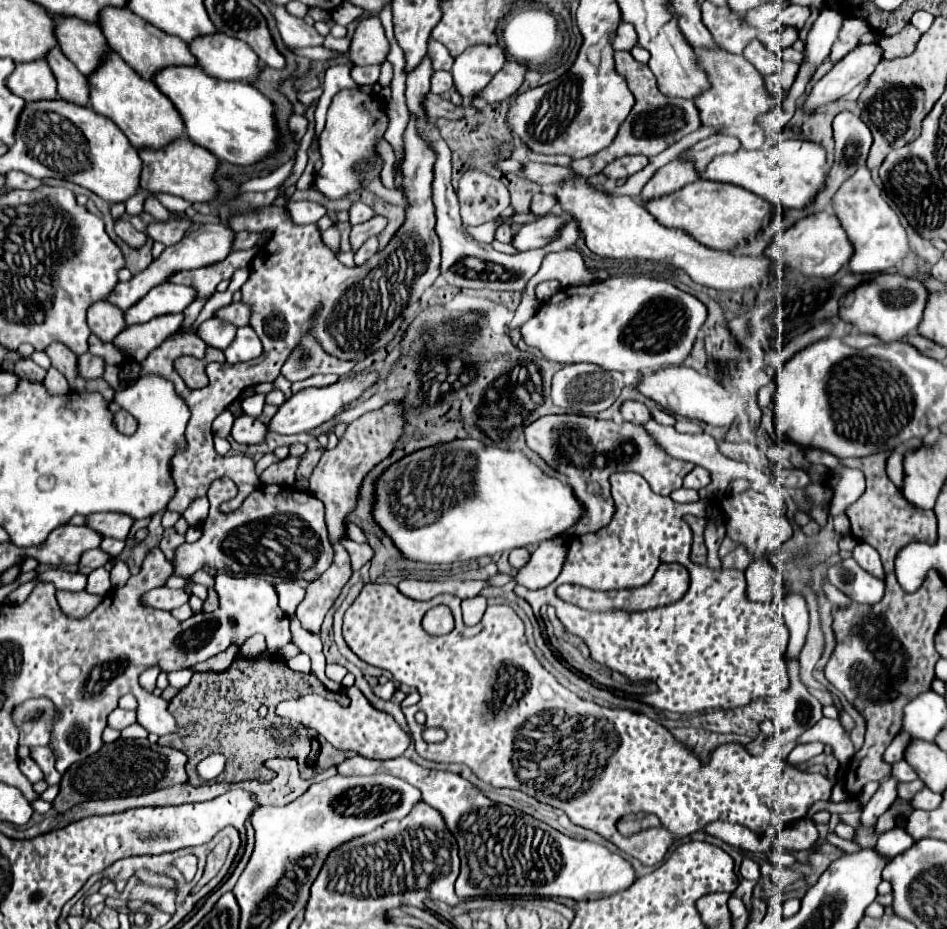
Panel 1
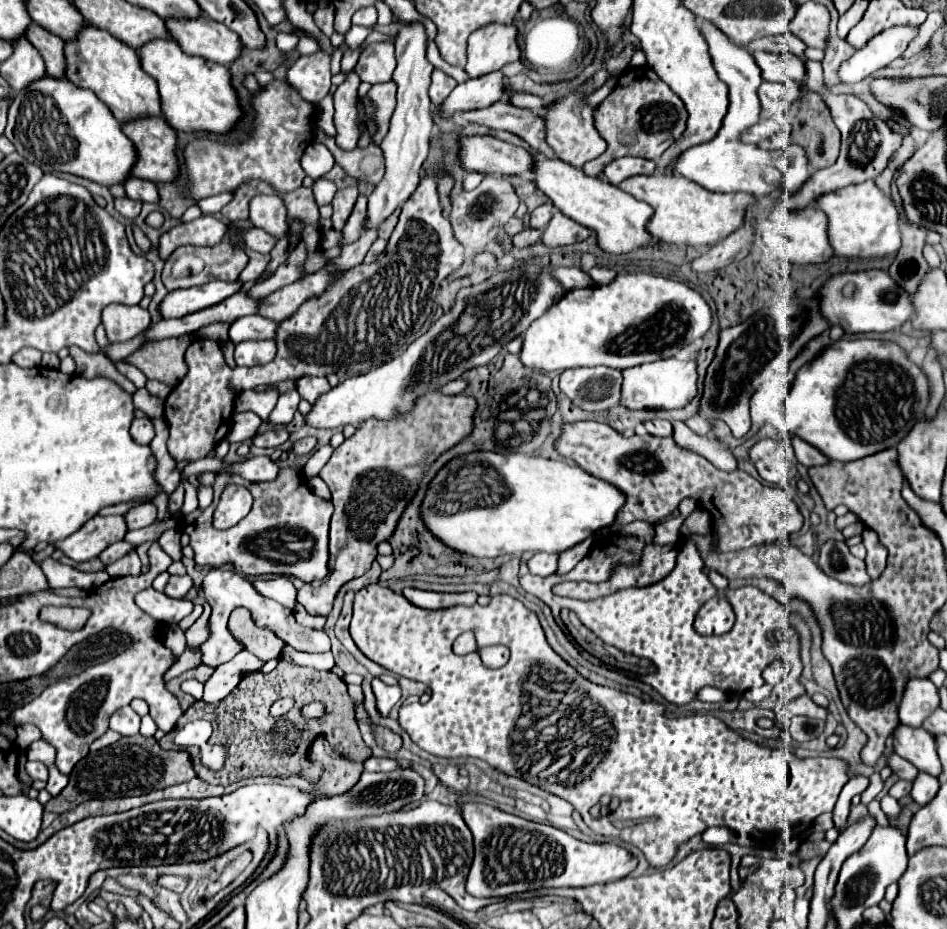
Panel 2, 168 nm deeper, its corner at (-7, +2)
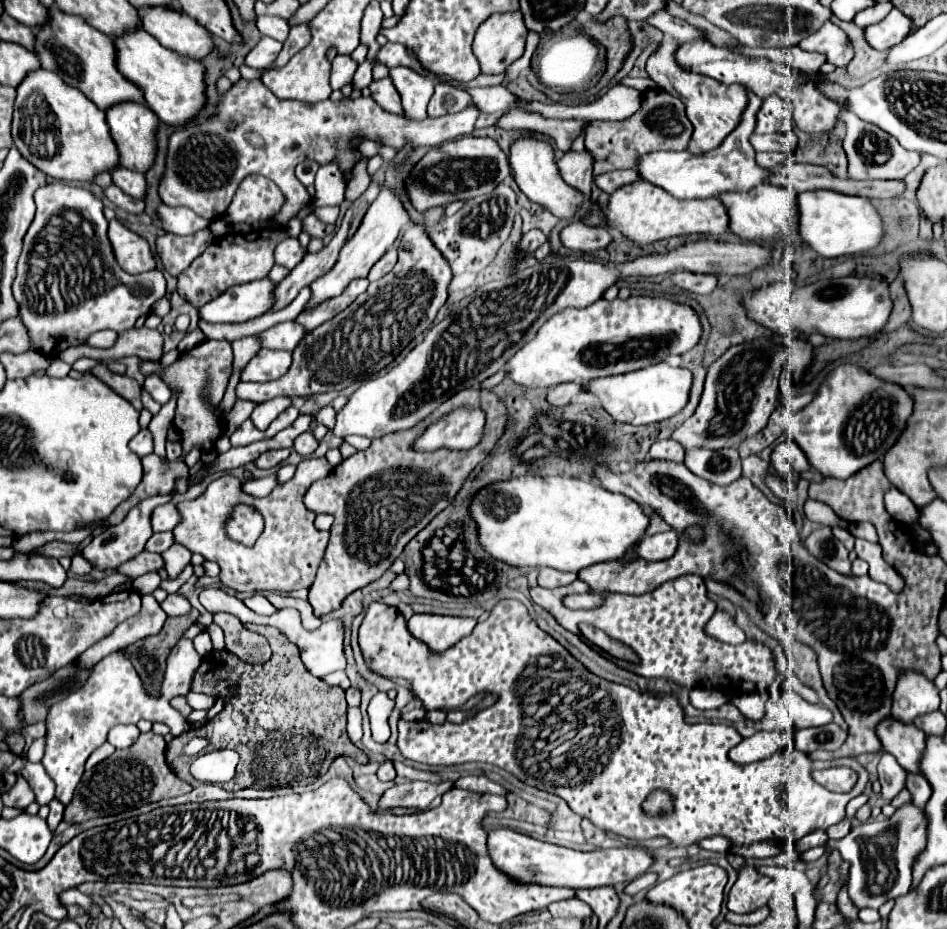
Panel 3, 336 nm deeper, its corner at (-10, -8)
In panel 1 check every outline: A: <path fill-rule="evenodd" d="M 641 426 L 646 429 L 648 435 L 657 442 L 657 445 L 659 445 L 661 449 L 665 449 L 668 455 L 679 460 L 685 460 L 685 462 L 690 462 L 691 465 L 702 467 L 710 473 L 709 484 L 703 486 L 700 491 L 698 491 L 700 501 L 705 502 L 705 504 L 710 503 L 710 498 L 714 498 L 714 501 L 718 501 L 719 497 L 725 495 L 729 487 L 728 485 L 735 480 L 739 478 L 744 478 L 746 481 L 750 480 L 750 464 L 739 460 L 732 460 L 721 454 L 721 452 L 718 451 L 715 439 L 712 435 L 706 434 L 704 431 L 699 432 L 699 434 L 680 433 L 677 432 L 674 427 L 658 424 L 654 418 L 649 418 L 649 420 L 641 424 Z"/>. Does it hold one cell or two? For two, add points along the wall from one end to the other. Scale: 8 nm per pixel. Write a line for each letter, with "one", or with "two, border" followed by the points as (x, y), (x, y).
A: one

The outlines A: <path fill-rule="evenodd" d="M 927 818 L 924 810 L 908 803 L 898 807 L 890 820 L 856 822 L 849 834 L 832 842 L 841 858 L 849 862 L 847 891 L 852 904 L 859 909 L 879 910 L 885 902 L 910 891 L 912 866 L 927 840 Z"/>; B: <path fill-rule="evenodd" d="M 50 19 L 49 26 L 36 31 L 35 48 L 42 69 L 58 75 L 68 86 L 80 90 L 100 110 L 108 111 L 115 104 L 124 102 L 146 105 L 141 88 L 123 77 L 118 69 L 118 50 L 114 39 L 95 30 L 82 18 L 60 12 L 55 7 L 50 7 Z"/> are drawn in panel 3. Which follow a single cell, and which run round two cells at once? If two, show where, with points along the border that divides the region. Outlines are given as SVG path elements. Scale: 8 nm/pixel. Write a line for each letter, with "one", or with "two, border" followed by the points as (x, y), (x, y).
A: one
B: one

